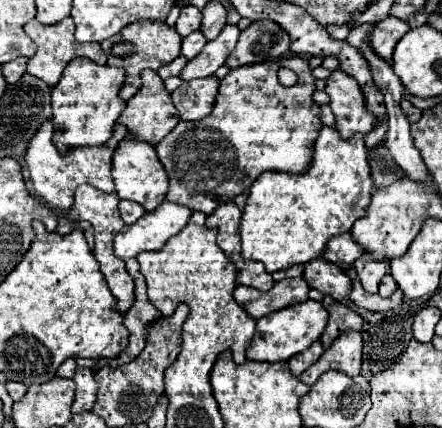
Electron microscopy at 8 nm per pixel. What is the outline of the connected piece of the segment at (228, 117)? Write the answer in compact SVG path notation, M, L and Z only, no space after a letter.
M287 56L287 58L281 58L281 60L283 60L283 66L291 68L291 70L299 76L299 82L297 82L295 86L285 88L285 86L279 84L279 80L277 80L279 62L273 62L273 64L271 64L271 62L265 62L265 64L251 64L251 66L241 66L241 68L229 70L229 74L227 74L227 76L221 80L221 84L219 84L219 88L221 88L221 98L217 98L213 114L205 116L205 118L199 120L199 122L185 122L185 120L181 120L181 122L155 146L161 164L163 164L165 170L169 172L169 192L167 192L167 200L169 200L169 202L183 204L183 206L187 206L187 208L191 208L191 210L199 210L199 212L203 212L203 214L209 216L209 214L213 214L213 212L217 210L219 204L227 204L227 202L231 202L235 196L239 196L241 192L245 192L263 172L275 170L275 172L289 172L289 174L305 174L305 170L309 170L309 166L311 166L311 154L313 154L313 146L315 146L315 138L317 138L319 130L323 128L323 124L321 124L321 120L319 120L319 116L321 116L321 106L313 100L315 78L313 78L313 74L311 74L311 66L309 66L309 60L307 60L307 58L303 58L303 56Z

